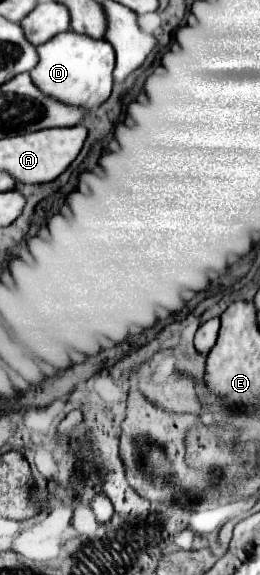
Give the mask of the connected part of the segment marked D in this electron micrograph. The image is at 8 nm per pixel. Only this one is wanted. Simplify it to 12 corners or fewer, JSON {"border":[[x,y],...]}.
{"border":[[74,30],[36,46],[42,94],[84,110],[108,100],[110,44]]}

